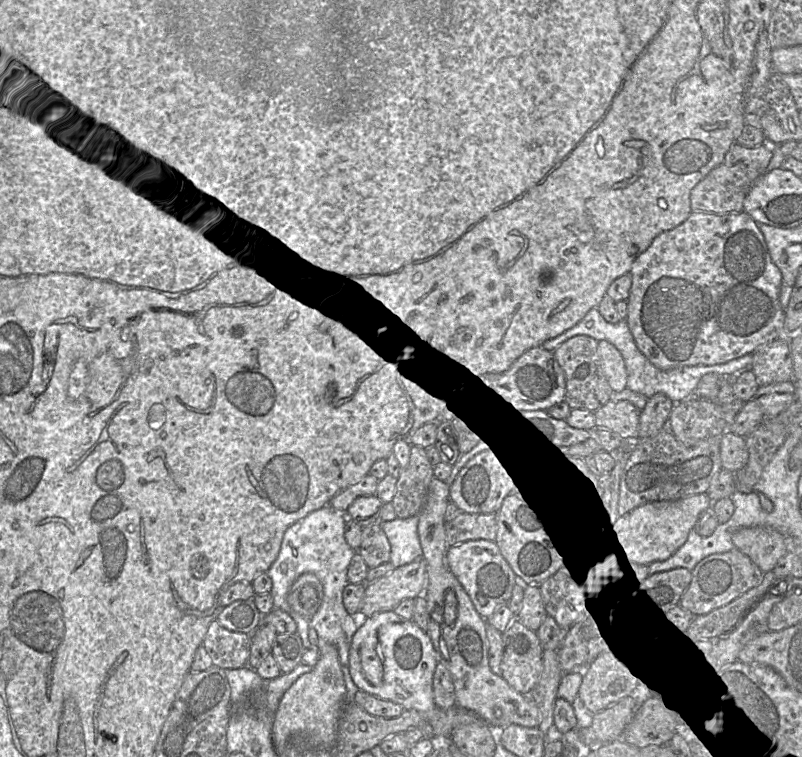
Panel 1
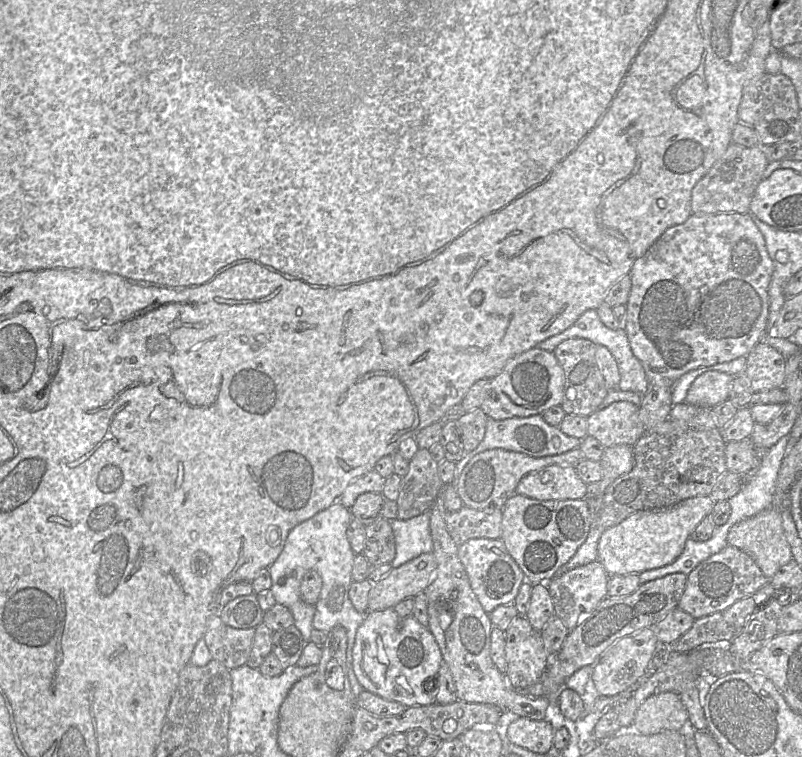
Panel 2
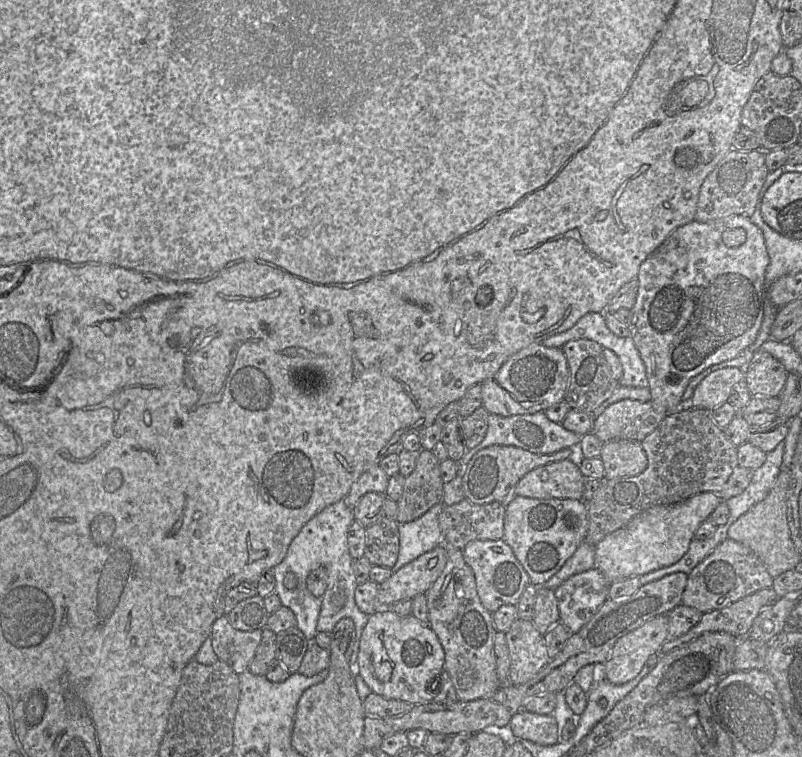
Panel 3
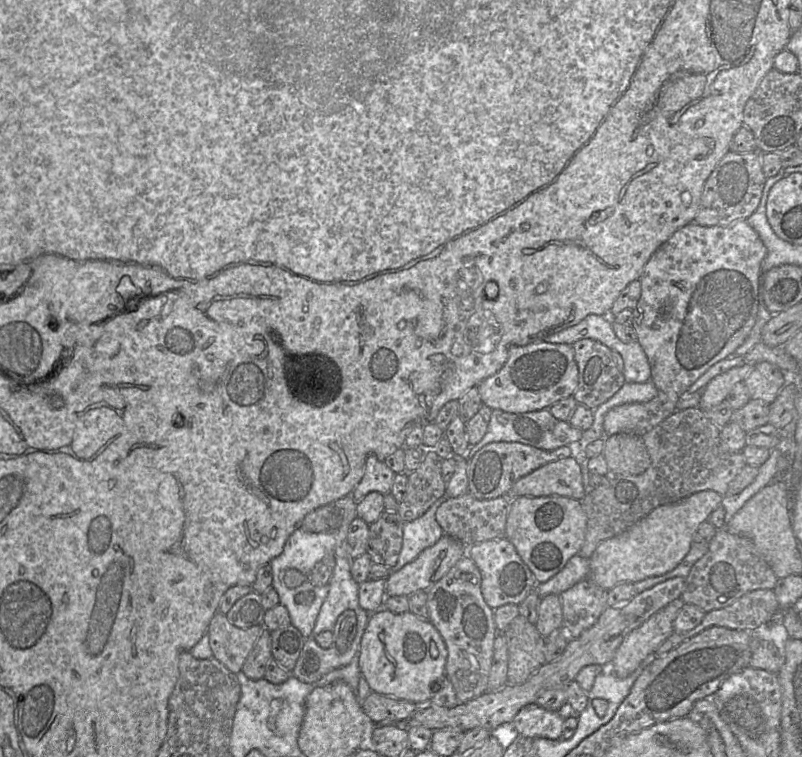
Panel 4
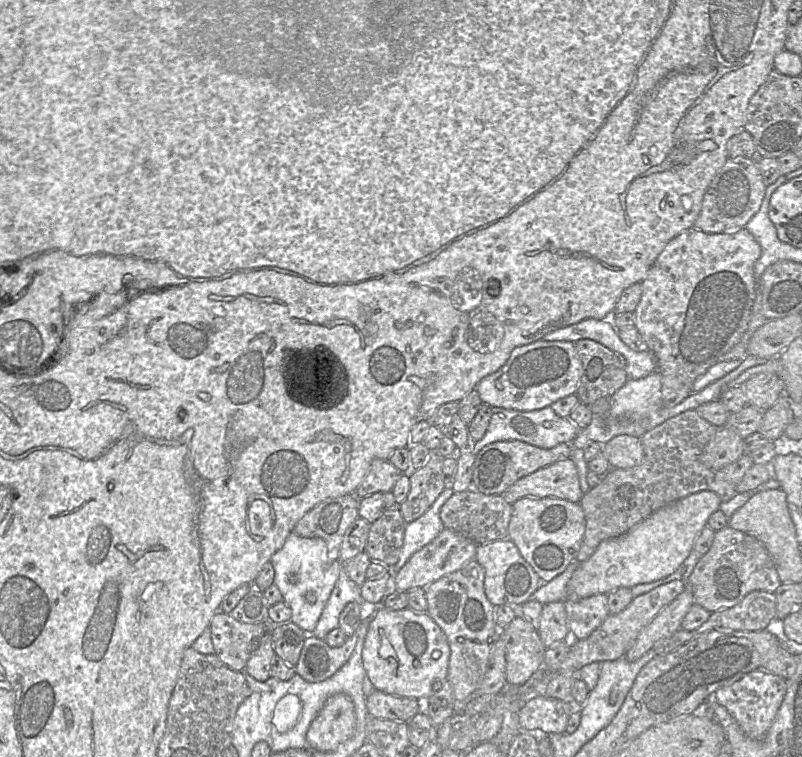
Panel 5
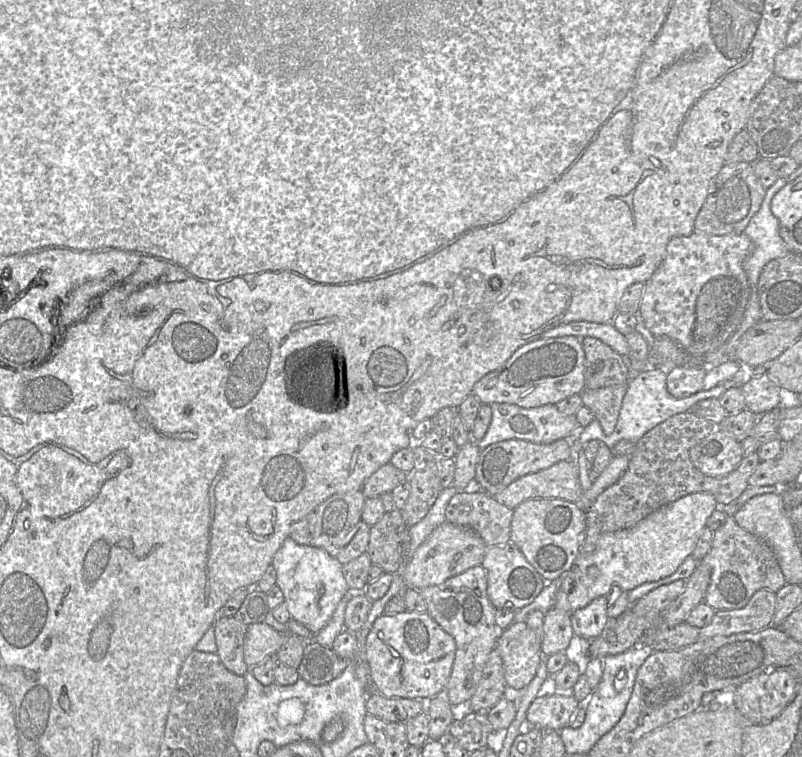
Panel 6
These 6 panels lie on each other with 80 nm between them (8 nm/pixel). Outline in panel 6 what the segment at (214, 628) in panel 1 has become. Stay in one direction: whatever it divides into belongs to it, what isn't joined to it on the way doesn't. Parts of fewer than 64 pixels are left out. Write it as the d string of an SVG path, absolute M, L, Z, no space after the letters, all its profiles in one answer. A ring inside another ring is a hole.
M219 615L215 622L215 642L217 655L223 665L232 673L243 676L248 671L244 661L244 638L247 625L234 616Z

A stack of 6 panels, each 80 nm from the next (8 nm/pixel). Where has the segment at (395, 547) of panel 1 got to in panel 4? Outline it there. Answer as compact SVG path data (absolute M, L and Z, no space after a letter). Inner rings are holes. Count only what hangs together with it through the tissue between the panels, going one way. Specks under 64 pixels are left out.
M444 494L420 517L403 525L403 540L398 561L391 569L396 572L413 561L424 549L434 545L444 532L436 521L436 511L448 497Z

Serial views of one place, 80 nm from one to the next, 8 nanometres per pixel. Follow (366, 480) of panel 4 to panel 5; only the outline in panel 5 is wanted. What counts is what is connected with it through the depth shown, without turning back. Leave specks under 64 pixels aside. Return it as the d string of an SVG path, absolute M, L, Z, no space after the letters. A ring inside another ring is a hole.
M374 459L354 494L357 498L363 499L376 492L390 492L401 474L402 472L388 460Z

